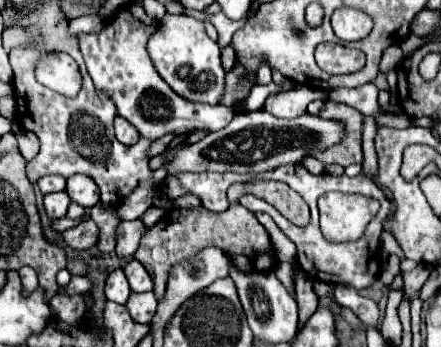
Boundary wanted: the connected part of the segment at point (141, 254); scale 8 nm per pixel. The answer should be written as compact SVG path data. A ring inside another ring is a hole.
M238 202L232 204L226 212L212 214L210 210L198 206L198 208L172 208L168 210L160 222L152 228L146 228L142 232L142 240L138 250L134 252L134 258L142 262L142 266L148 270L148 274L154 280L154 294L158 300L164 296L168 270L186 258L196 256L206 246L218 246L222 248L230 260L244 272L254 270L272 270L274 268L274 250L270 236L266 228L256 220L256 216L240 206ZM268 252L268 256L266 256Z

